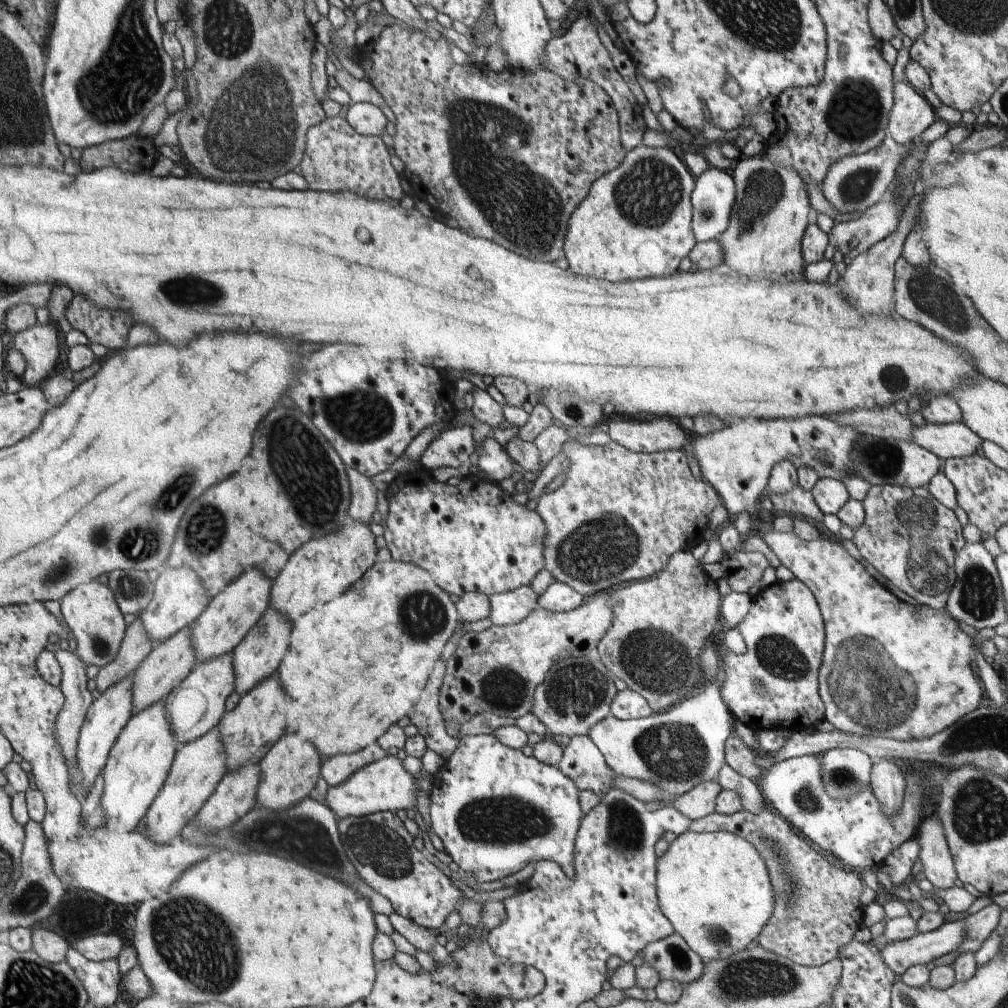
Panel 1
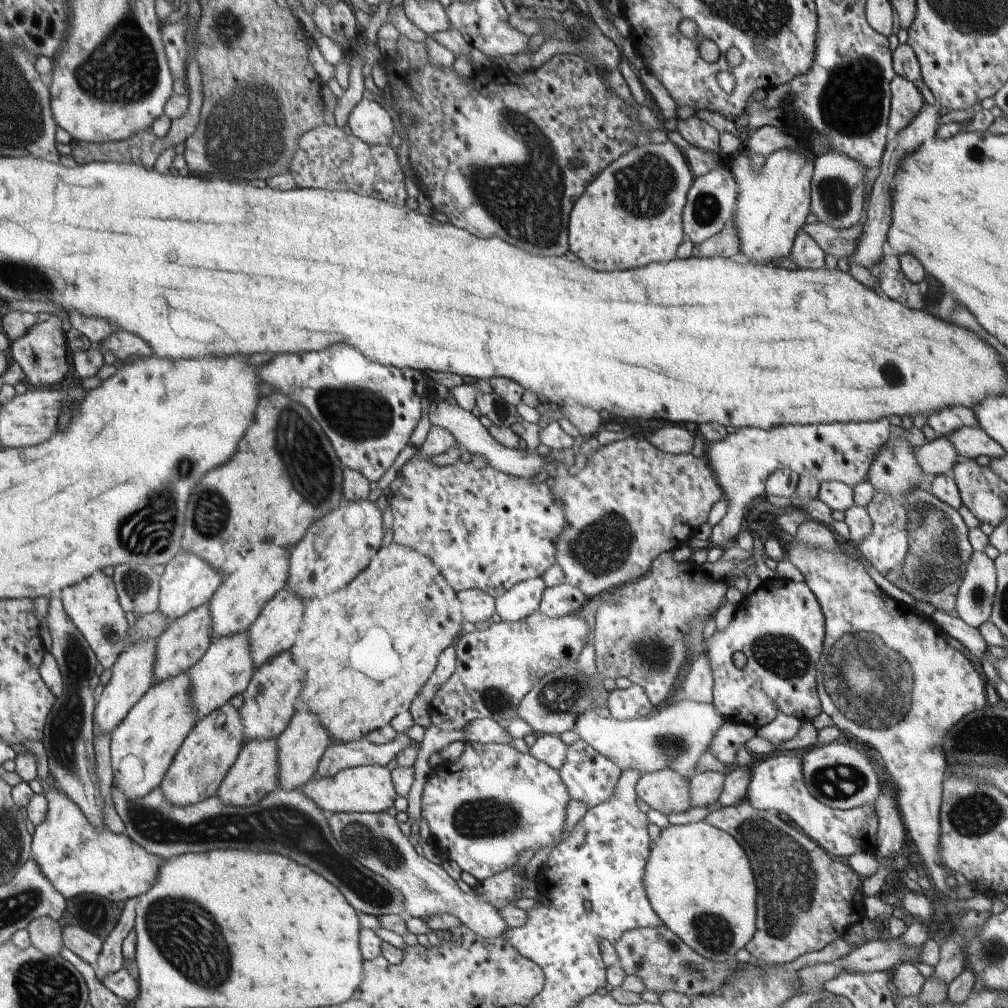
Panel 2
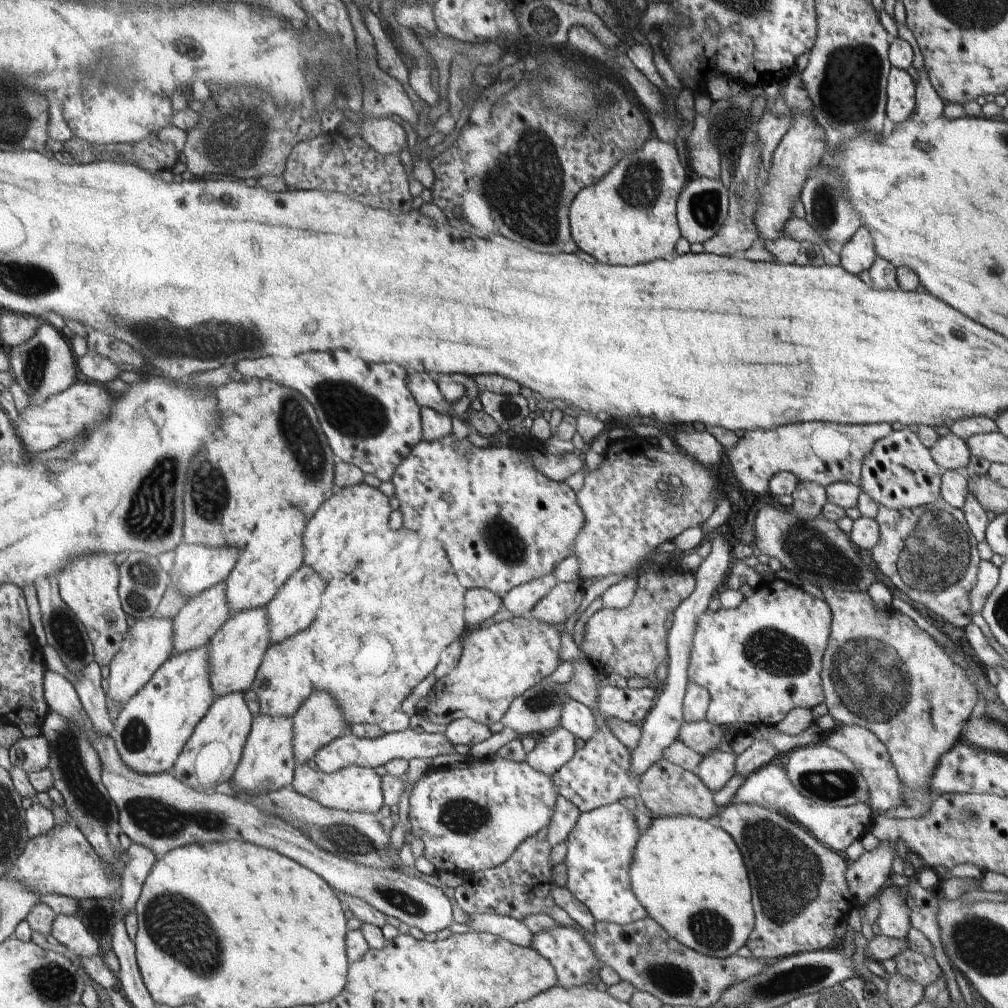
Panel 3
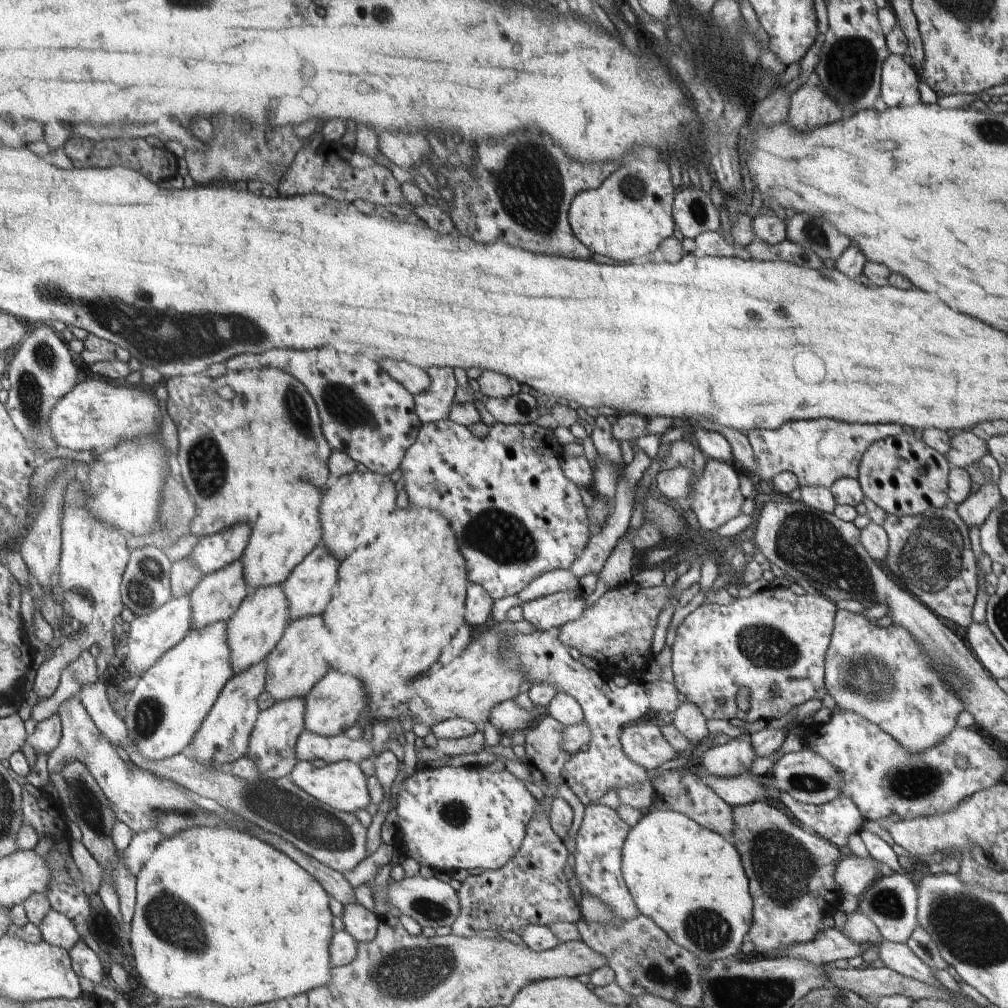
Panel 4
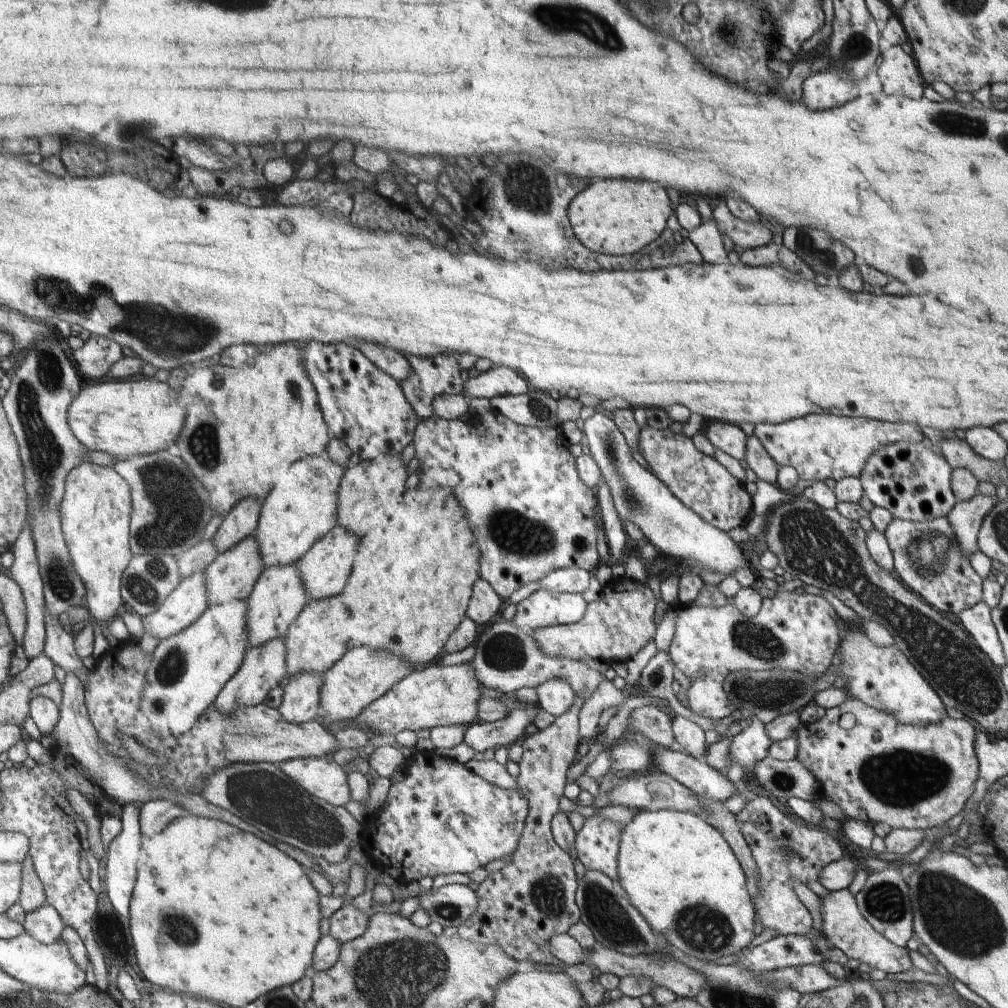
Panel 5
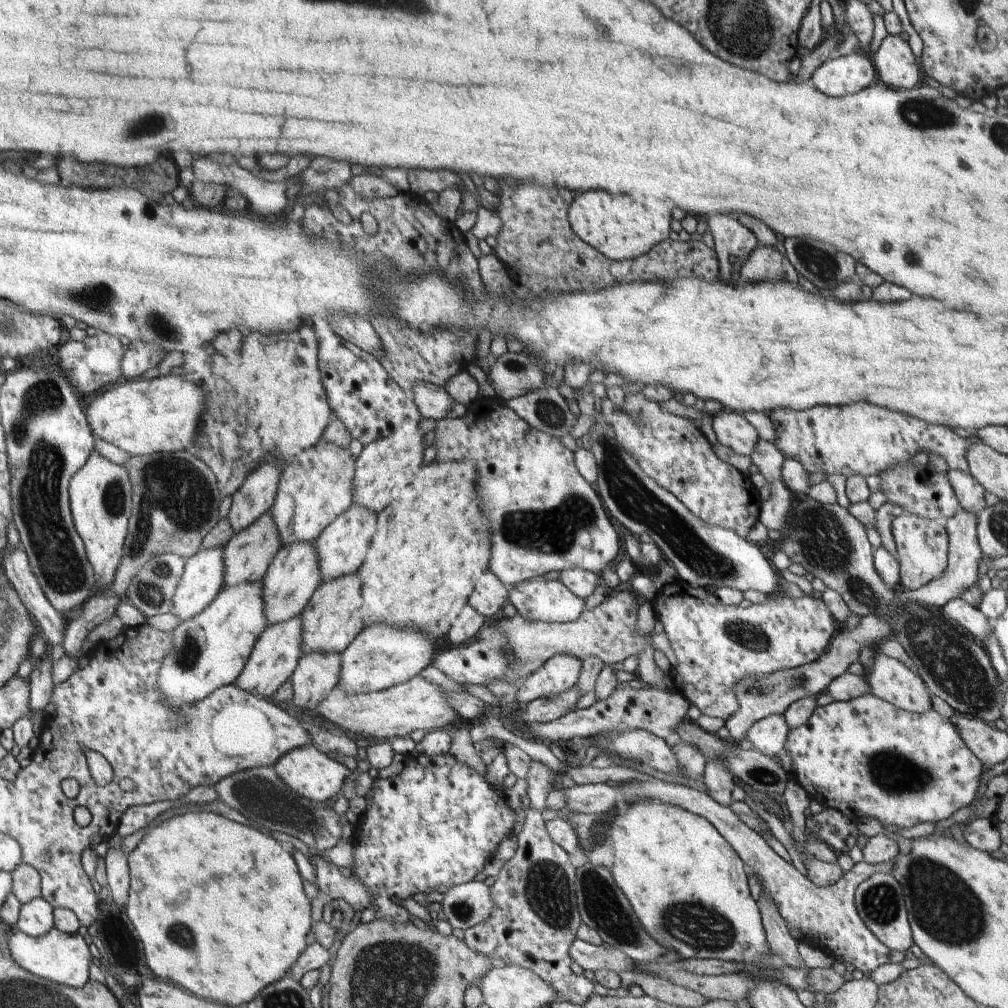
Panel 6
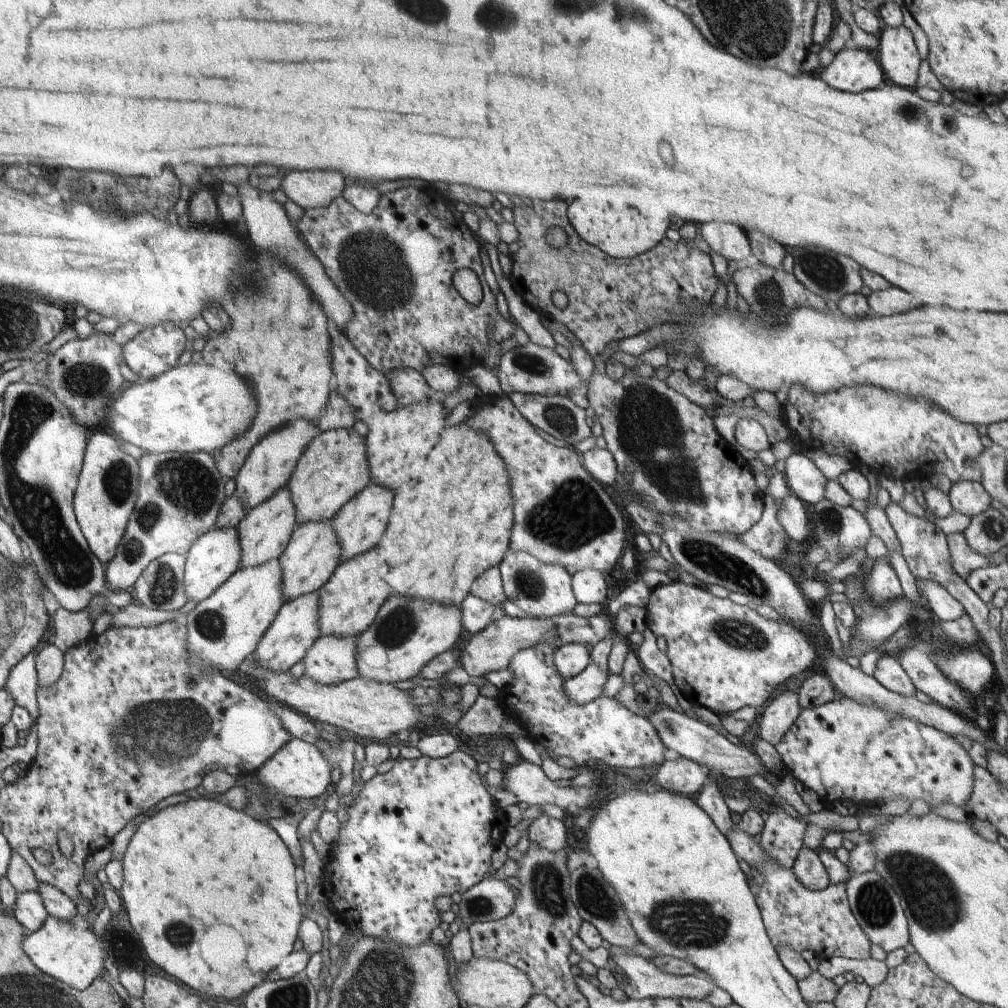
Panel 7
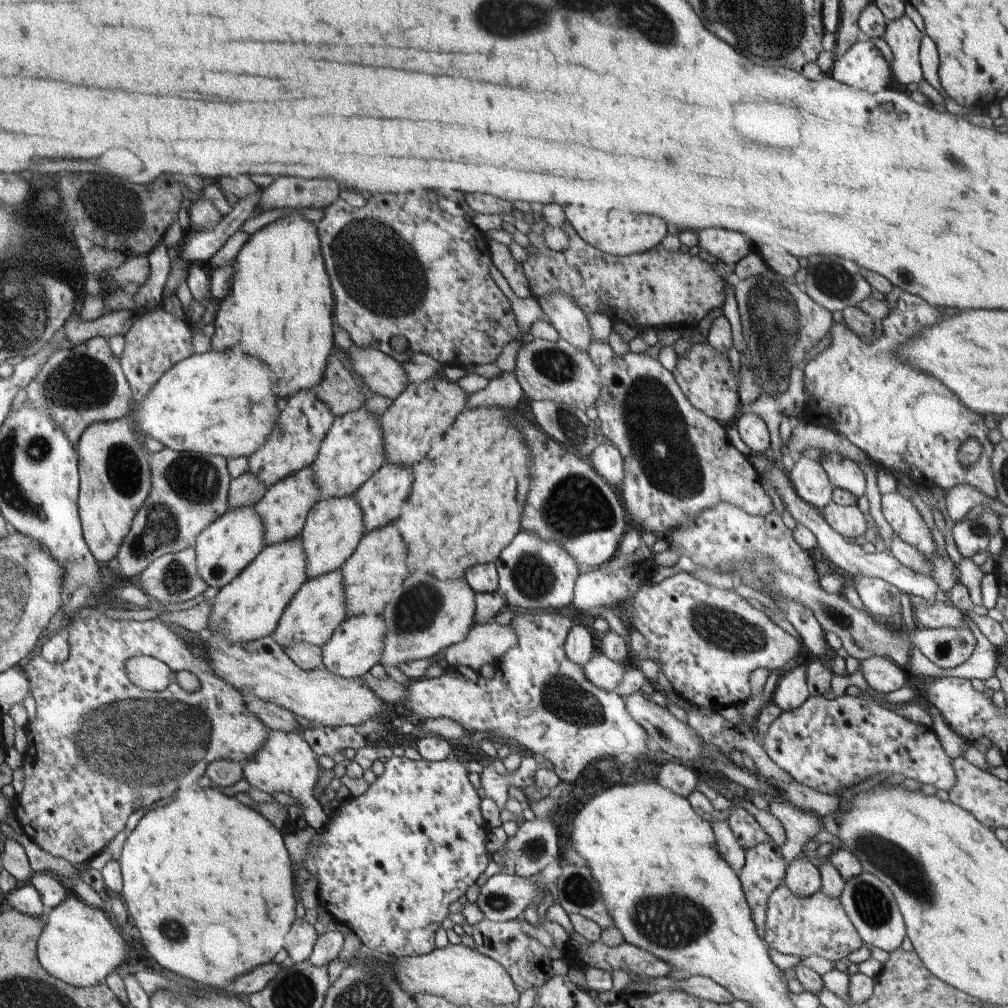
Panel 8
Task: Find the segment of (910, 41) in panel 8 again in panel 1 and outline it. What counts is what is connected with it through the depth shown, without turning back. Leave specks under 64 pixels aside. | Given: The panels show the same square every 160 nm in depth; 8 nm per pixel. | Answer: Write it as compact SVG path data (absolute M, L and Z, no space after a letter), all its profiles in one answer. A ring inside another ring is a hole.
M906 80L893 86L893 105L889 114L888 136L907 145L922 136L936 119L931 104Z

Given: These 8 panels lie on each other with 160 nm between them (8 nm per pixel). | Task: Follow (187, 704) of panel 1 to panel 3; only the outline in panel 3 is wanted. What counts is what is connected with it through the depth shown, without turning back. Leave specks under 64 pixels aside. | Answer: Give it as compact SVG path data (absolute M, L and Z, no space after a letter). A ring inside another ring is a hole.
M265 606L246 609L230 616L228 622L209 641L211 681L217 698L252 688L257 672L264 662L265 652L270 646L271 622Z

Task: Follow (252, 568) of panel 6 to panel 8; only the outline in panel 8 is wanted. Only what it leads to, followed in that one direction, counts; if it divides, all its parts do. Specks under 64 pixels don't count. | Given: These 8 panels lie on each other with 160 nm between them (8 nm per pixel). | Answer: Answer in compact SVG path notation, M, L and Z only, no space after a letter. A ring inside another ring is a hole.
M312 465L305 466L302 470L289 474L285 479L268 487L255 506L265 524L266 545L300 536L309 512L321 498L321 488L315 481L315 470Z

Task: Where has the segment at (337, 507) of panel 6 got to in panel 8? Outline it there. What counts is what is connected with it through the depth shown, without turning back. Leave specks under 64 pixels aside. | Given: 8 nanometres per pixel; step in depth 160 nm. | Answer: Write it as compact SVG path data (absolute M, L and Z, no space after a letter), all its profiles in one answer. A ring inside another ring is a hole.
M362 405L354 412L338 415L321 444L312 466L324 499L356 493L386 463L386 440L381 420Z

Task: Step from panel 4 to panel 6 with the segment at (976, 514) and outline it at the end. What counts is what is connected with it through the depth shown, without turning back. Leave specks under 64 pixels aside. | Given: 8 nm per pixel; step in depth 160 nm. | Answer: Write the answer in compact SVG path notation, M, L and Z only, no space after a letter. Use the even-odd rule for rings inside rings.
M966 511L966 514L955 514L952 518L944 521L949 542L947 567L942 575L932 582L922 585L920 588L910 590L900 588L897 599L901 605L916 603L923 607L941 608L949 600L958 598L966 589L973 587L978 581L978 563L984 554L981 552L977 539L977 518L975 514Z

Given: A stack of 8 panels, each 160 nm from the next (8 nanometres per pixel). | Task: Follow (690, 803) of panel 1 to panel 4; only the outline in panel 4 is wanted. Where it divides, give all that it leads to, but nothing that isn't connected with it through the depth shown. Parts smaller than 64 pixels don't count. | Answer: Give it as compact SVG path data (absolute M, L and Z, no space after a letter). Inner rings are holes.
M740 733L726 744L709 748L701 757L704 772L733 777L748 774L757 754L751 743L751 734Z

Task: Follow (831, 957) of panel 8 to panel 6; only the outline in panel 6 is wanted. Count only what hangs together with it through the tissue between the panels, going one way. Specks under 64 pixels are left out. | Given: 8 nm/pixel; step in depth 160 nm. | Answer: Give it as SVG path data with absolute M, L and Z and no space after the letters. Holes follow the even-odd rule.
M661 780L642 781L640 783L619 783L618 786L610 786L607 783L589 783L582 785L574 785L572 788L560 788L564 791L565 801L567 802L567 808L572 808L575 812L590 813L590 814L604 814L608 810L612 810L614 805L626 806L629 805L634 798L638 799L651 799L655 798L685 808L694 814L703 816L706 820L710 821L710 824L714 825L714 828L726 839L726 842L730 844L732 848L738 853L738 856L742 859L748 870L758 876L761 881L763 890L767 893L767 896L771 902L776 906L779 915L785 920L786 926L791 930L798 928L799 938L803 939L803 942L809 942L812 946L822 948L826 953L838 959L842 962L848 962L852 964L855 969L862 970L863 974L868 974L871 970L874 970L877 966L889 962L890 949L866 926L866 923L859 915L858 909L855 905L855 890L856 887L865 879L870 878L874 873L884 872L890 873L893 867L893 860L885 862L883 864L873 865L866 861L857 862L853 868L844 872L838 882L827 887L816 886L808 877L802 875L792 863L787 862L784 858L778 855L767 843L764 841L764 837L757 833L753 828L750 828L745 822L742 822L736 813L730 806L719 805L709 794L701 792L685 786L684 784L672 784L670 782Z

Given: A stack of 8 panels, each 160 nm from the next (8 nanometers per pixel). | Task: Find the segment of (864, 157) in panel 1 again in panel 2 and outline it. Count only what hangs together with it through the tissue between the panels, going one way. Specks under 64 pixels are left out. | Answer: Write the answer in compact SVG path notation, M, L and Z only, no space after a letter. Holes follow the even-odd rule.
M829 152L816 158L811 178L810 210L817 220L835 229L847 229L862 220L866 210L866 170L862 163L844 153Z

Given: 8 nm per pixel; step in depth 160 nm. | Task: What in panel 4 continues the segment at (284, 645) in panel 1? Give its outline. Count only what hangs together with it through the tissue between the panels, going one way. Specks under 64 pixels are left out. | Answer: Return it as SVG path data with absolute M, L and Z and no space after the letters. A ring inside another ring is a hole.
M319 545L293 568L292 574L282 583L291 608L291 618L296 620L306 615L320 614L326 610L333 598L339 580L341 560L329 552L326 545Z

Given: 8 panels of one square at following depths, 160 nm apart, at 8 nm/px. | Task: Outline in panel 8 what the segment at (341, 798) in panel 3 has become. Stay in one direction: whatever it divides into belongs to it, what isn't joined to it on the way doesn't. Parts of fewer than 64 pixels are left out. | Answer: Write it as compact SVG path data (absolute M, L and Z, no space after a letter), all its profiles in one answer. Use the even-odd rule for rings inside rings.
M269 729L265 745L261 746L246 762L243 763L243 773L251 787L267 792L269 795L288 794L297 798L304 806L304 814L308 823L319 829L326 824L326 814L313 797L312 791L319 778L318 760L314 758L313 747L296 731L279 731Z

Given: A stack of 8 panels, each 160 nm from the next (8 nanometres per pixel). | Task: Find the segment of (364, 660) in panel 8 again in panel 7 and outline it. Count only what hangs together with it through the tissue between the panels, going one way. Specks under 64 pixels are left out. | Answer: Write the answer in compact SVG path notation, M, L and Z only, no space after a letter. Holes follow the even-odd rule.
M321 635L302 662L307 677L320 684L338 684L360 676L358 635Z

